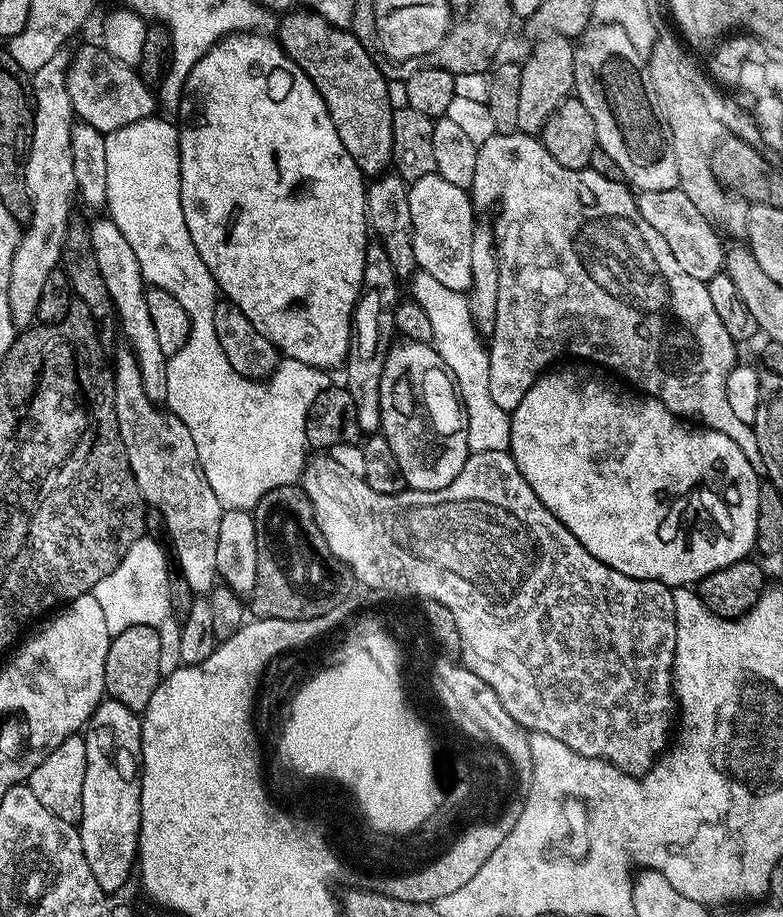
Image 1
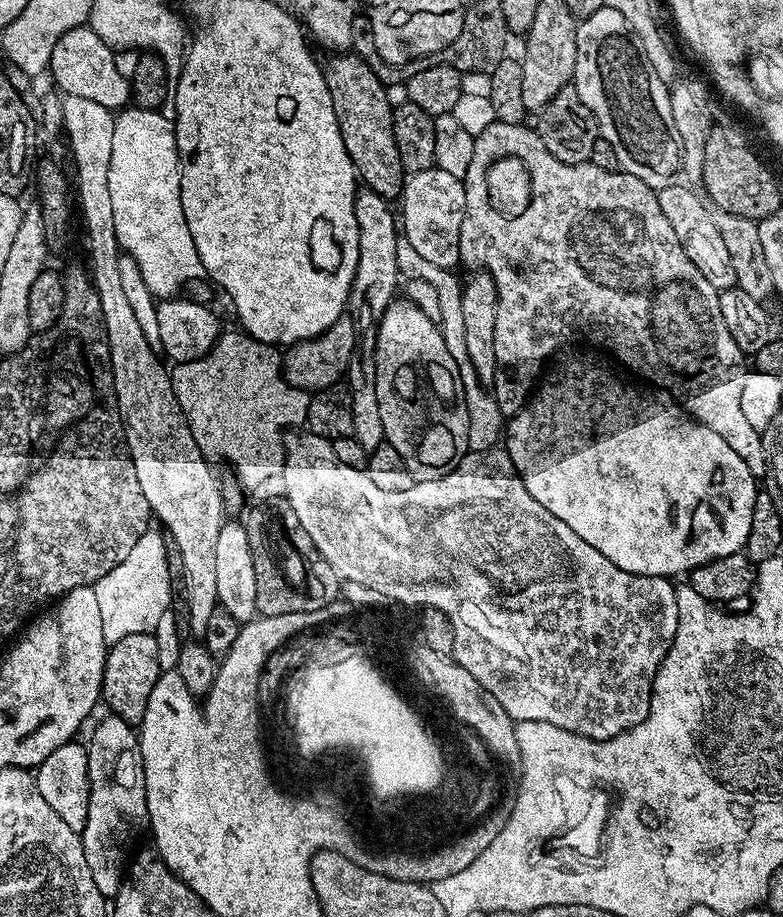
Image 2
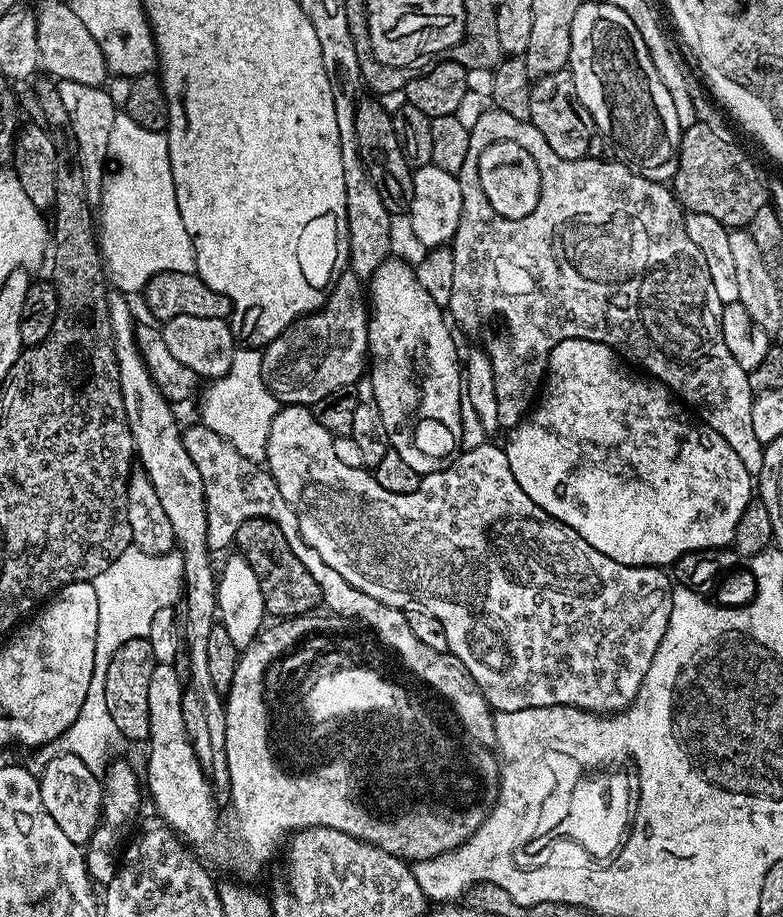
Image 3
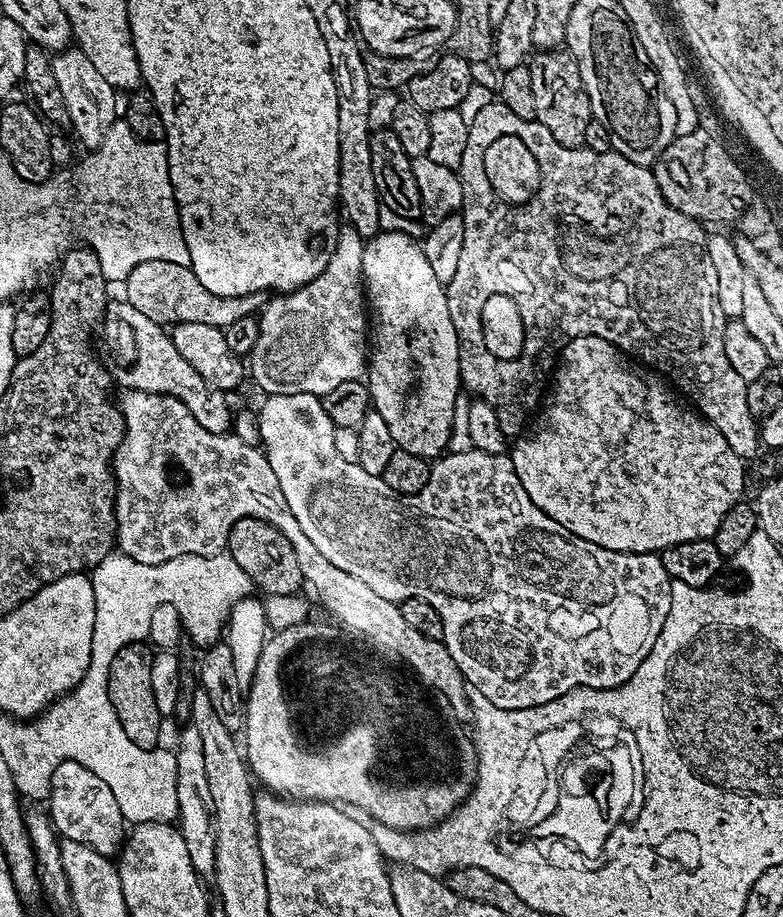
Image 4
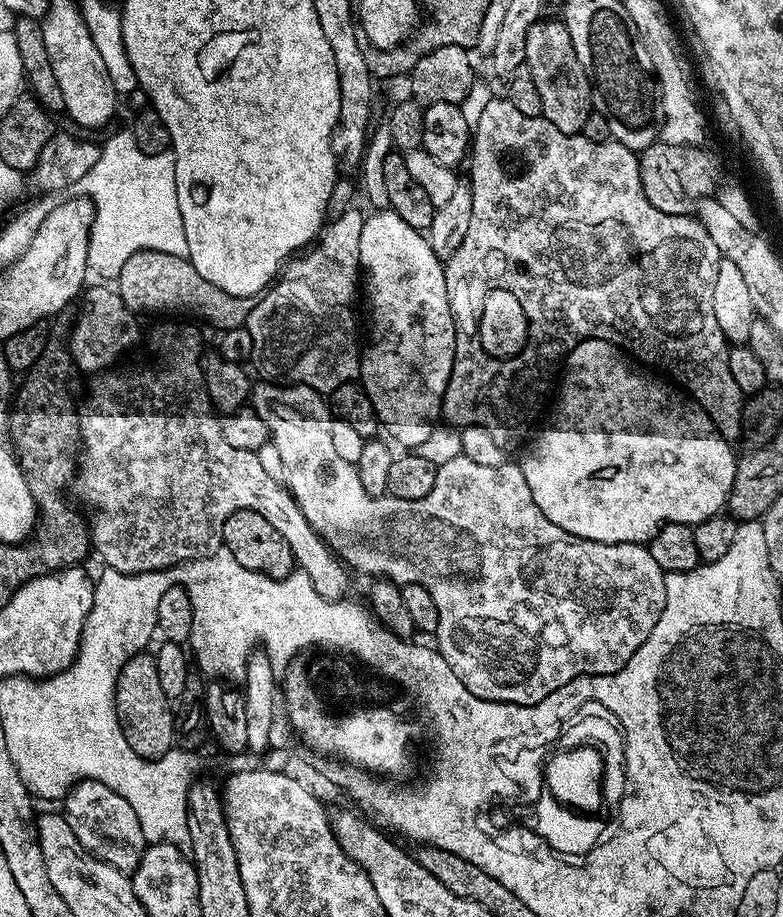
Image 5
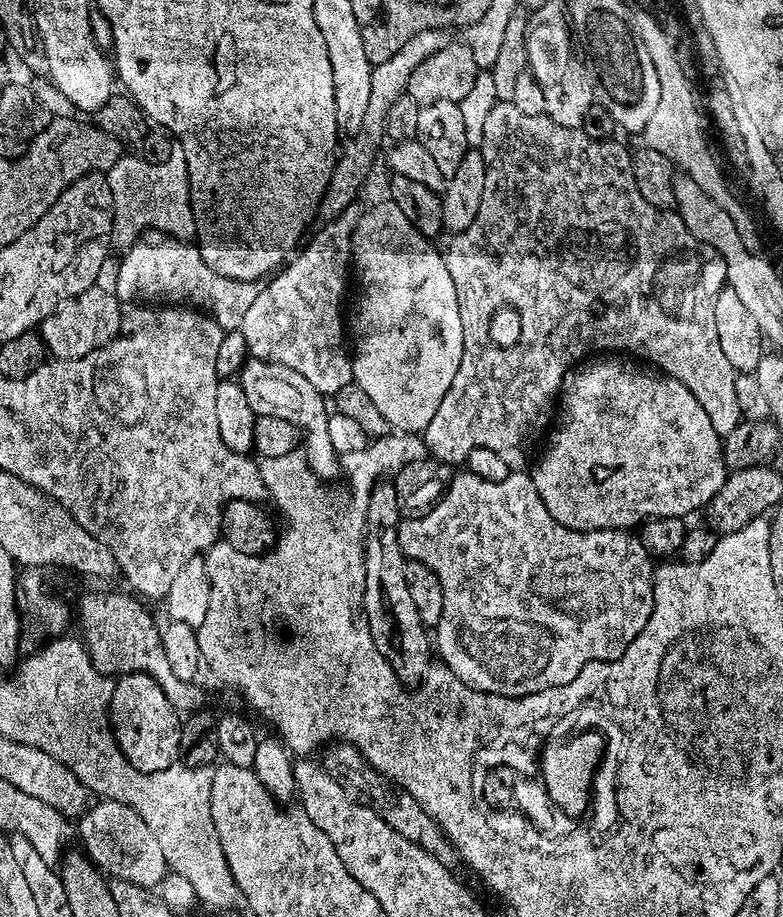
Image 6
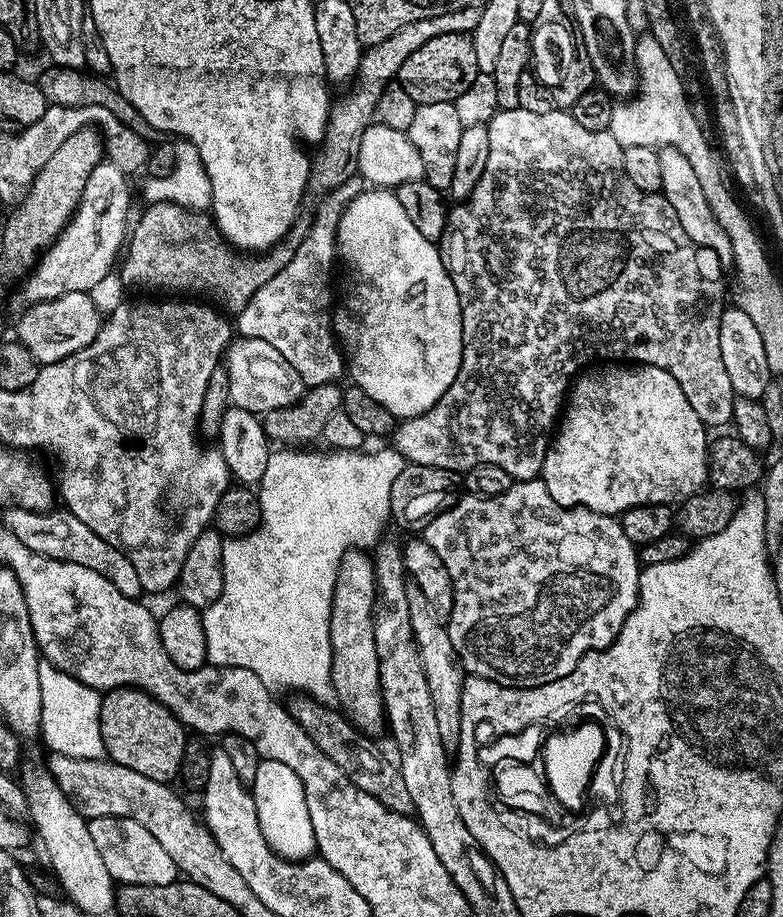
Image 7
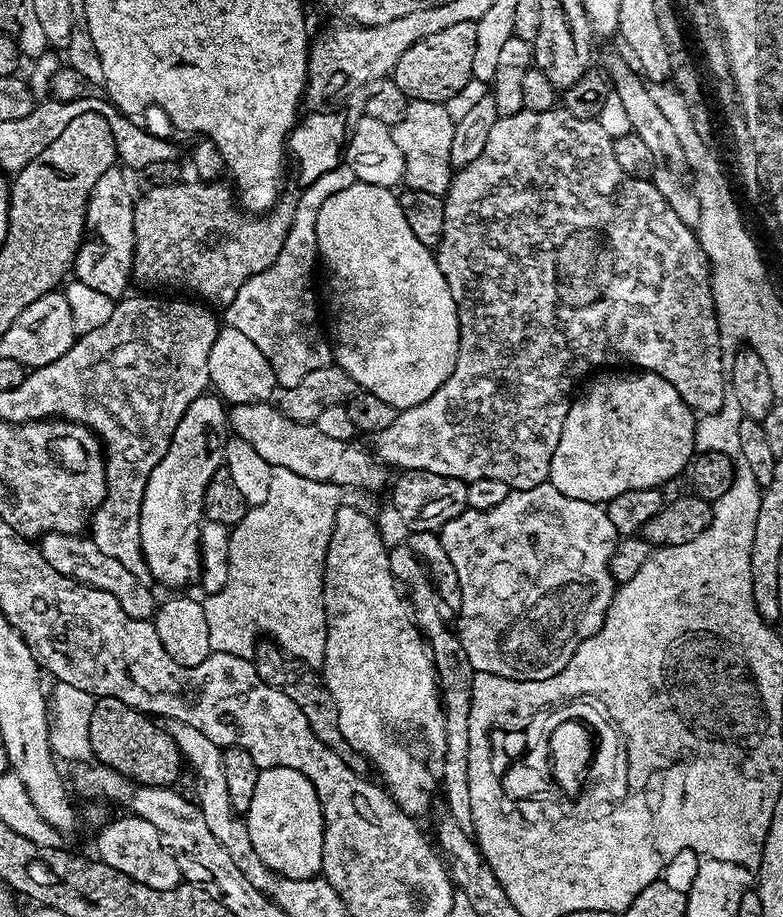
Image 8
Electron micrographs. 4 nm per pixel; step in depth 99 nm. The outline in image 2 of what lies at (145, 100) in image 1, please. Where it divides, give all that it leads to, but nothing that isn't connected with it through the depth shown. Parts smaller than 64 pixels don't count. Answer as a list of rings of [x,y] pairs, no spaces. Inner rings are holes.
[[[81,26],[66,30],[66,34],[58,38],[54,52],[50,54],[48,66],[50,77],[61,88],[64,96],[86,98],[89,102],[98,102],[98,106],[113,110],[123,109],[129,103],[129,77],[118,74],[113,49],[106,42],[102,42],[102,38],[98,38],[92,28]]]

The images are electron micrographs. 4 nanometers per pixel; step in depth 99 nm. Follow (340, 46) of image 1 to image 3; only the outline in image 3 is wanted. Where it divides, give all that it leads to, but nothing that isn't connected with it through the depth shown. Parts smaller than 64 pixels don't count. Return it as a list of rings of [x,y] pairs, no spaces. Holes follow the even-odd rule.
[[[361,99],[356,105],[354,130],[358,134],[358,150],[362,162],[368,166],[368,173],[378,186],[378,194],[382,194],[382,202],[386,202],[386,210],[393,214],[404,214],[412,207],[414,169],[406,162],[406,154],[402,154],[402,146],[398,142],[398,134],[394,134],[392,112],[384,109],[379,99]]]

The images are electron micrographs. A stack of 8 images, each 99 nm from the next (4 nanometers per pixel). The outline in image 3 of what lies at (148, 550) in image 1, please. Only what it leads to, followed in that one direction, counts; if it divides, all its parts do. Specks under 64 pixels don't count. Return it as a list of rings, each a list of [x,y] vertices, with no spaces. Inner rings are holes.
[[[138,547],[127,548],[102,574],[90,581],[94,594],[98,594],[98,638],[94,654],[94,678],[90,678],[90,690],[86,690],[86,702],[78,710],[78,718],[62,733],[58,741],[60,752],[82,758],[91,772],[103,773],[113,755],[112,743],[118,740],[120,731],[110,718],[106,707],[106,666],[122,642],[138,640],[148,635],[148,624],[162,607],[173,607],[181,599],[184,582],[184,561],[179,551],[150,554]]]

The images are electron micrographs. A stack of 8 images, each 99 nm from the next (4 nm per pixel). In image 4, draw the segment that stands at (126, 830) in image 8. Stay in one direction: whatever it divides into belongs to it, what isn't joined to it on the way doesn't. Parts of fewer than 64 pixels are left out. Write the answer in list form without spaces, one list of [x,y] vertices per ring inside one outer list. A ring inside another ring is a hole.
[[[73,760],[62,762],[54,770],[46,811],[63,839],[82,842],[82,846],[90,846],[103,856],[115,857],[126,839],[126,821],[114,790],[94,770],[86,770],[86,766]]]

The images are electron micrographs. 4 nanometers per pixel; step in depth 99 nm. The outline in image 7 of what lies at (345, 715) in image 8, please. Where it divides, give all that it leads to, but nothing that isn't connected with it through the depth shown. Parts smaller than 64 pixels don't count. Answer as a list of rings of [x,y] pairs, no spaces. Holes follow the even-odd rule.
[[[364,550],[347,552],[340,559],[330,614],[332,691],[335,699],[340,699],[339,707],[346,713],[347,719],[351,720],[357,729],[368,734],[372,734],[372,731],[382,724],[380,663],[376,657],[372,629],[375,606],[376,575],[372,569],[372,556],[364,553]]]

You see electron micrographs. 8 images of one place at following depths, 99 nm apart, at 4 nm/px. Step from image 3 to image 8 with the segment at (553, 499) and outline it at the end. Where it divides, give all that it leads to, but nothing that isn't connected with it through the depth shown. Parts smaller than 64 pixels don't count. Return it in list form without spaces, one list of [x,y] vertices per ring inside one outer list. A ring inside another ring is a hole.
[[[628,370],[625,376],[604,376],[608,374],[600,374],[596,381],[585,390],[584,393],[577,395],[573,399],[571,406],[566,414],[566,422],[562,426],[562,438],[558,441],[558,450],[554,450],[554,458],[550,462],[548,480],[562,494],[566,494],[566,498],[578,498],[585,500],[591,504],[603,505],[609,500],[613,500],[618,494],[622,494],[631,488],[660,488],[664,486],[667,480],[672,480],[676,475],[683,473],[687,469],[694,453],[697,451],[696,446],[696,421],[693,409],[689,408],[688,403],[682,398],[682,394],[678,394],[678,390],[674,390],[674,386],[670,386],[670,382],[666,382],[666,378],[662,378],[653,372],[645,372],[643,370]]]

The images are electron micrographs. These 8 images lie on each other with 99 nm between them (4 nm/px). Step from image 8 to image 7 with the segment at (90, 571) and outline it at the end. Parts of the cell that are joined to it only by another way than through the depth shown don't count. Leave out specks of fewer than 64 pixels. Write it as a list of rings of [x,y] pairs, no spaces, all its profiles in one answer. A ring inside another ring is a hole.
[[[10,508],[3,513],[2,521],[6,527],[30,550],[38,554],[50,557],[51,560],[65,560],[66,562],[78,562],[82,566],[90,566],[90,570],[98,570],[102,578],[110,578],[114,586],[122,594],[136,598],[141,595],[142,589],[138,582],[138,570],[130,566],[130,558],[122,554],[110,542],[98,538],[82,518],[78,518],[73,512],[67,510],[49,510],[47,512],[35,512],[34,510],[22,510]]]

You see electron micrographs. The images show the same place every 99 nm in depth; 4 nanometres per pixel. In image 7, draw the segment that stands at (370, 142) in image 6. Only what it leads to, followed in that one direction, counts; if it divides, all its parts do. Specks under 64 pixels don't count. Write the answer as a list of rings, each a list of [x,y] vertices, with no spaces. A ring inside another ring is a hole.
[[[463,8],[446,14],[438,14],[434,18],[422,18],[418,22],[410,22],[410,26],[402,26],[386,42],[378,42],[371,45],[361,55],[360,68],[356,72],[356,78],[351,85],[352,93],[345,100],[340,100],[331,105],[328,114],[328,131],[323,141],[324,153],[312,160],[312,175],[308,177],[306,189],[307,199],[320,200],[331,197],[332,192],[342,186],[342,182],[357,175],[356,159],[358,158],[358,146],[362,142],[362,134],[368,125],[373,123],[378,106],[378,98],[382,98],[382,90],[396,80],[398,70],[402,70],[402,62],[419,50],[430,38],[438,38],[438,34],[458,34],[459,32],[470,34],[478,26],[480,8]]]

